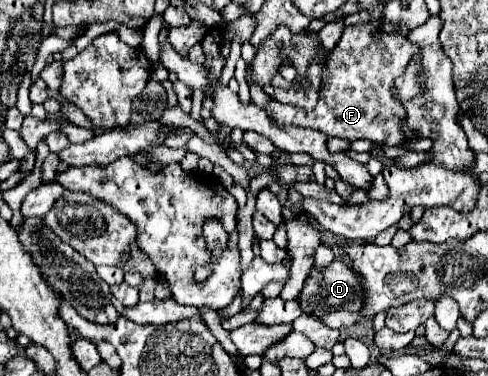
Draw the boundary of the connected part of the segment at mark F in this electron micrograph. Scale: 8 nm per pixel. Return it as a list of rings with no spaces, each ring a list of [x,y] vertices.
[[[377,19],[363,25],[351,25],[345,27],[341,41],[337,41],[327,61],[327,69],[323,73],[323,91],[313,111],[305,113],[299,107],[283,105],[271,99],[261,87],[251,87],[251,99],[255,105],[269,109],[269,115],[277,127],[310,127],[339,139],[369,139],[385,145],[403,145],[405,135],[397,125],[401,119],[405,119],[405,109],[391,95],[391,87],[393,79],[403,75],[405,65],[417,51],[419,47],[411,45],[405,35],[379,35]]]

